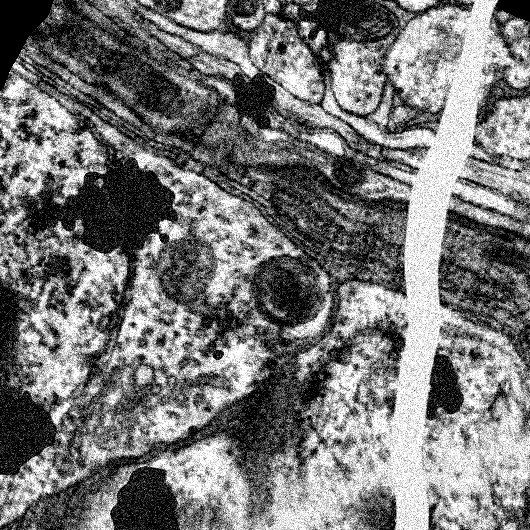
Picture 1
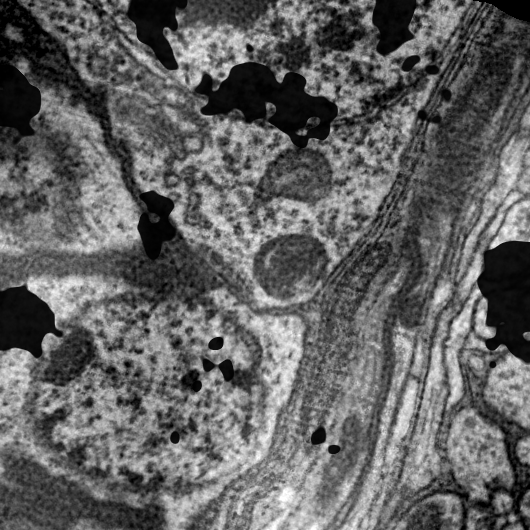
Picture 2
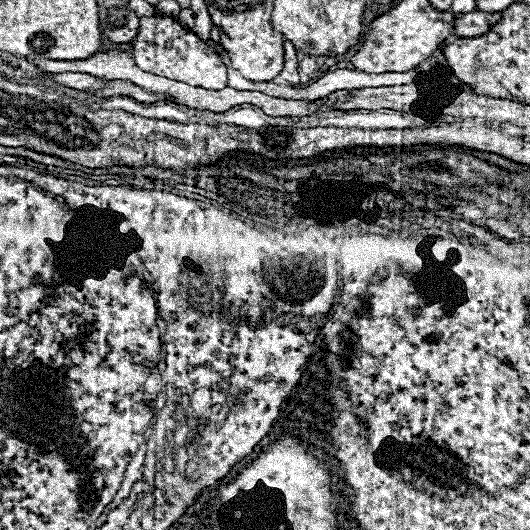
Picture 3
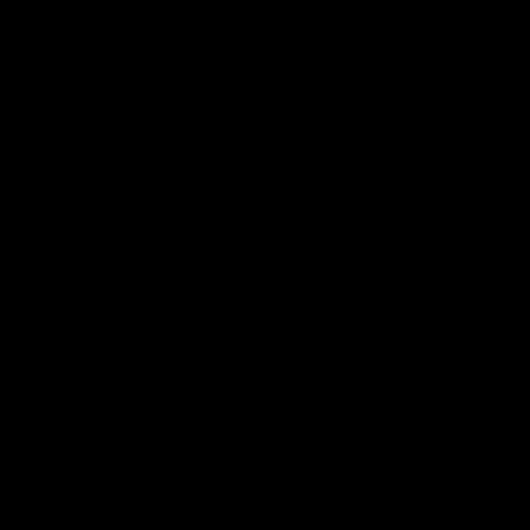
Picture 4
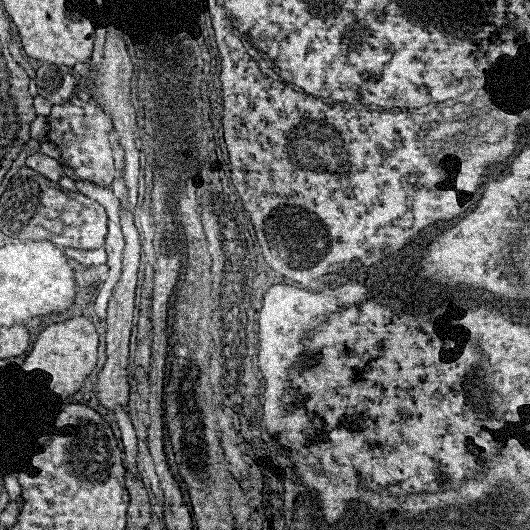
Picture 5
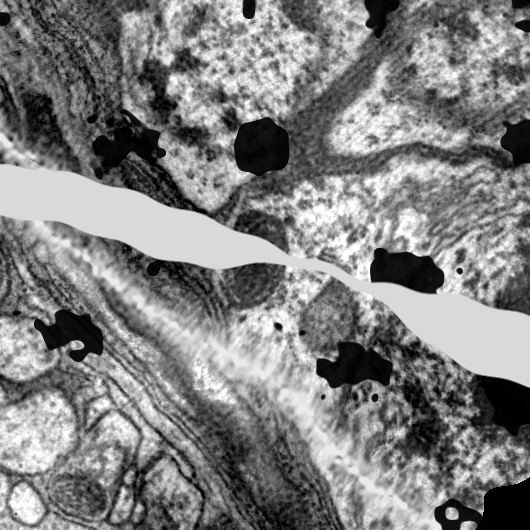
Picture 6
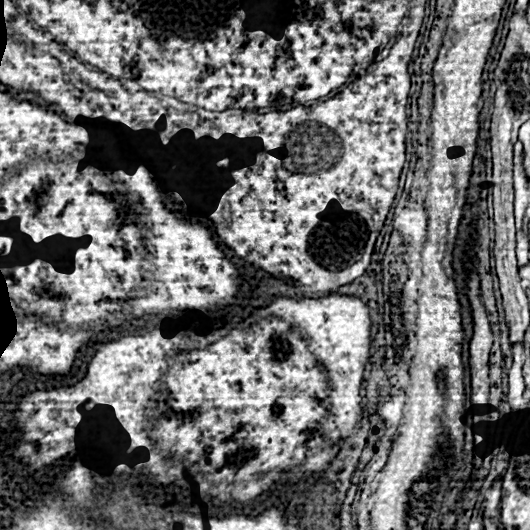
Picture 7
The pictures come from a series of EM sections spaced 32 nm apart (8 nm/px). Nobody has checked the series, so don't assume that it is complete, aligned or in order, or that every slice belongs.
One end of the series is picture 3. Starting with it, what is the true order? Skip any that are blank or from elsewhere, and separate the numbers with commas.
3, 1, 2, 5, 6, 7

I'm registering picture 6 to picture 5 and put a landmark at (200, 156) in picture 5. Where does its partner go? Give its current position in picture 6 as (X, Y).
(249, 412)

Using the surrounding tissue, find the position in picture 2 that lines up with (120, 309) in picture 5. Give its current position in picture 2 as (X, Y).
(437, 386)

